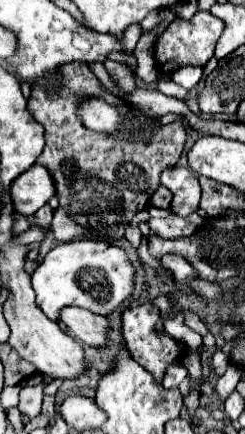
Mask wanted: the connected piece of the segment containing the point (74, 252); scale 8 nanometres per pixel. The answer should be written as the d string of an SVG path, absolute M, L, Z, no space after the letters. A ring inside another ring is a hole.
M89 237L67 241L51 249L31 279L37 293L37 305L49 319L57 321L61 309L67 305L83 307L107 317L133 295L135 267L121 245L115 245L105 237Z

